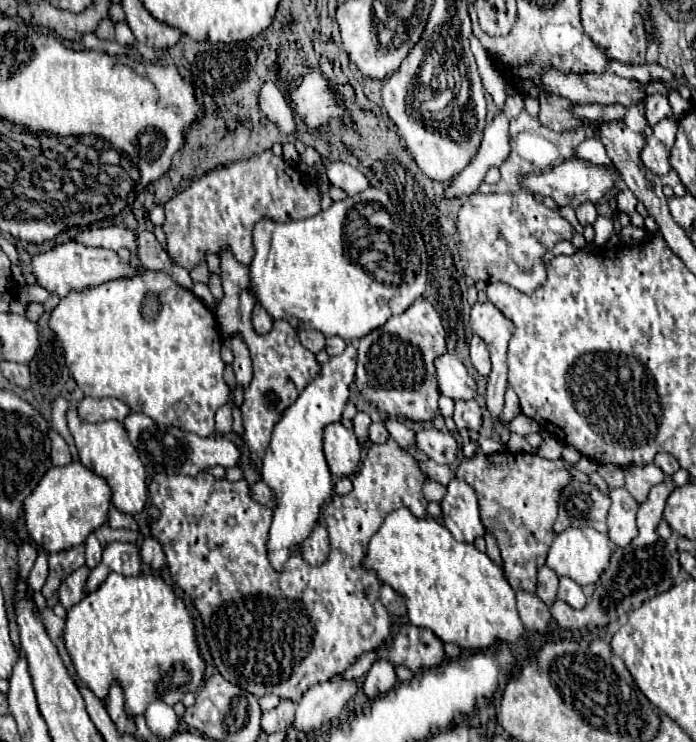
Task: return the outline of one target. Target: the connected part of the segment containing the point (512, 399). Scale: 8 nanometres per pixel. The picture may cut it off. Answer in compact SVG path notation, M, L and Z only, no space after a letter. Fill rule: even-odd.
M508 387L506 391L506 401L504 401L504 411L502 411L502 423L510 423L512 417L516 417L520 413L520 405L518 405L518 397L516 393Z

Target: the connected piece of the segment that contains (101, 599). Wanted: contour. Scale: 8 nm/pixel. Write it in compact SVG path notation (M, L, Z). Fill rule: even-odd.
M110 573L108 579L94 593L88 593L80 603L68 609L64 621L66 621L66 627L62 637L78 679L102 703L108 697L108 689L112 687L112 683L120 685L124 691L124 711L128 717L144 715L148 705L160 699L166 705L174 705L182 701L184 693L188 691L196 693L202 685L204 661L198 655L194 621L184 601L176 597L172 587L168 587L160 577L154 577L154 575L126 577L126 575Z

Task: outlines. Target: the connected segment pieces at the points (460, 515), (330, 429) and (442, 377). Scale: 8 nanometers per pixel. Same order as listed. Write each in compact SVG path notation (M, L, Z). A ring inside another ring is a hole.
M452 479L446 485L446 495L440 501L442 523L458 539L474 543L476 537L484 535L484 525L478 513L476 491L462 479Z
M332 423L324 429L324 455L334 477L352 477L360 465L360 447L354 431L348 431L342 423Z
M444 353L436 359L436 375L442 395L450 399L478 399L476 381L466 371L464 363L450 353Z

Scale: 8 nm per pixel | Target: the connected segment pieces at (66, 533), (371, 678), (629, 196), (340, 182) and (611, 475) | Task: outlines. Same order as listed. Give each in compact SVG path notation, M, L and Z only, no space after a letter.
M74 461L66 467L52 467L40 479L38 487L24 501L26 529L36 545L50 551L66 551L82 545L94 529L108 523L108 509L112 505L112 491L100 475L92 475L88 467Z
M378 659L370 667L370 671L368 671L368 675L366 675L364 683L362 683L362 689L364 689L368 699L376 699L378 695L388 693L394 685L396 685L394 665L388 659Z
M624 187L620 191L620 195L616 195L616 201L618 201L618 211L620 213L626 213L626 215L632 215L634 209L636 209L636 197L632 191L628 191L628 187Z
M330 163L326 167L326 175L332 185L344 189L348 195L356 195L370 187L370 181L366 179L366 175L348 163Z
M600 465L598 473L600 473L600 477L604 477L604 481L610 487L622 487L624 485L624 473L616 465Z

